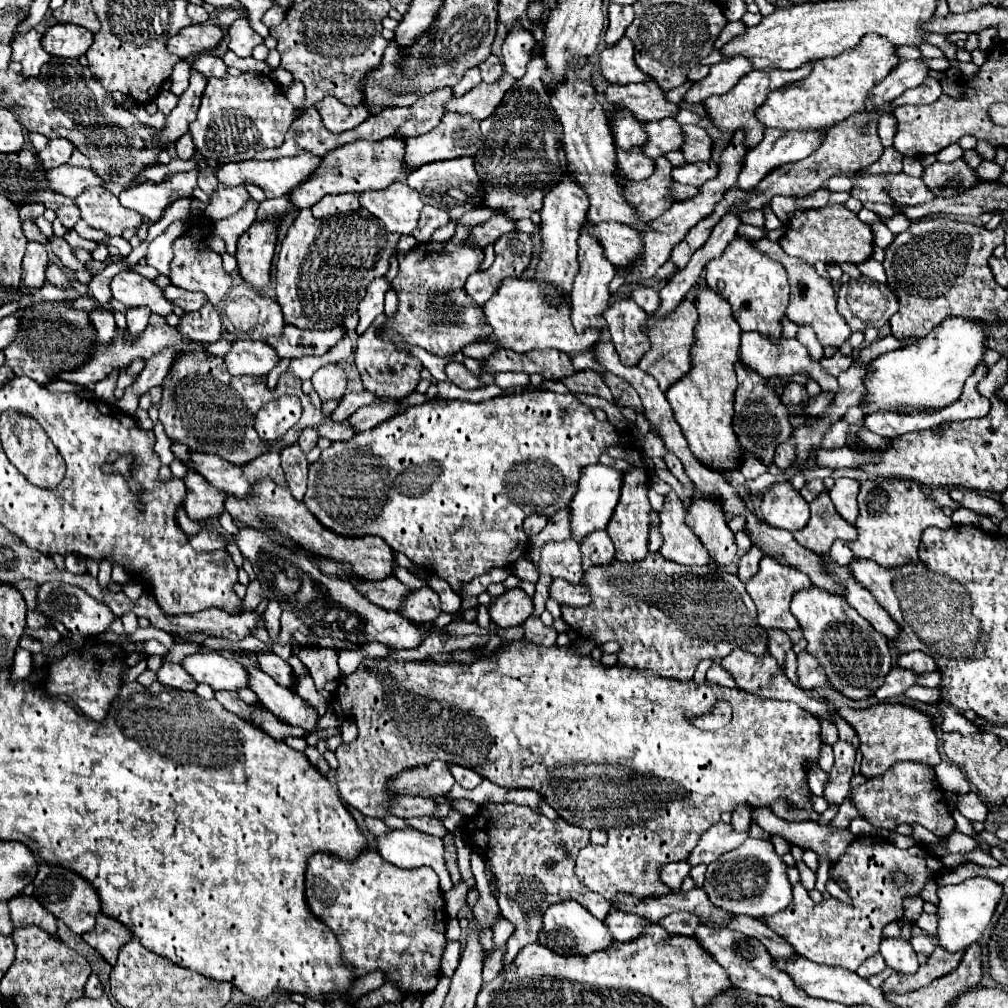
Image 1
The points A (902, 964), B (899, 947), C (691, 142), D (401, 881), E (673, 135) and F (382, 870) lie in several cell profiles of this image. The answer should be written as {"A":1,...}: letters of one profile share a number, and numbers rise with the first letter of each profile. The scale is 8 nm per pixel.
{"A":1,"B":1,"C":2,"D":3,"E":4,"F":3}

